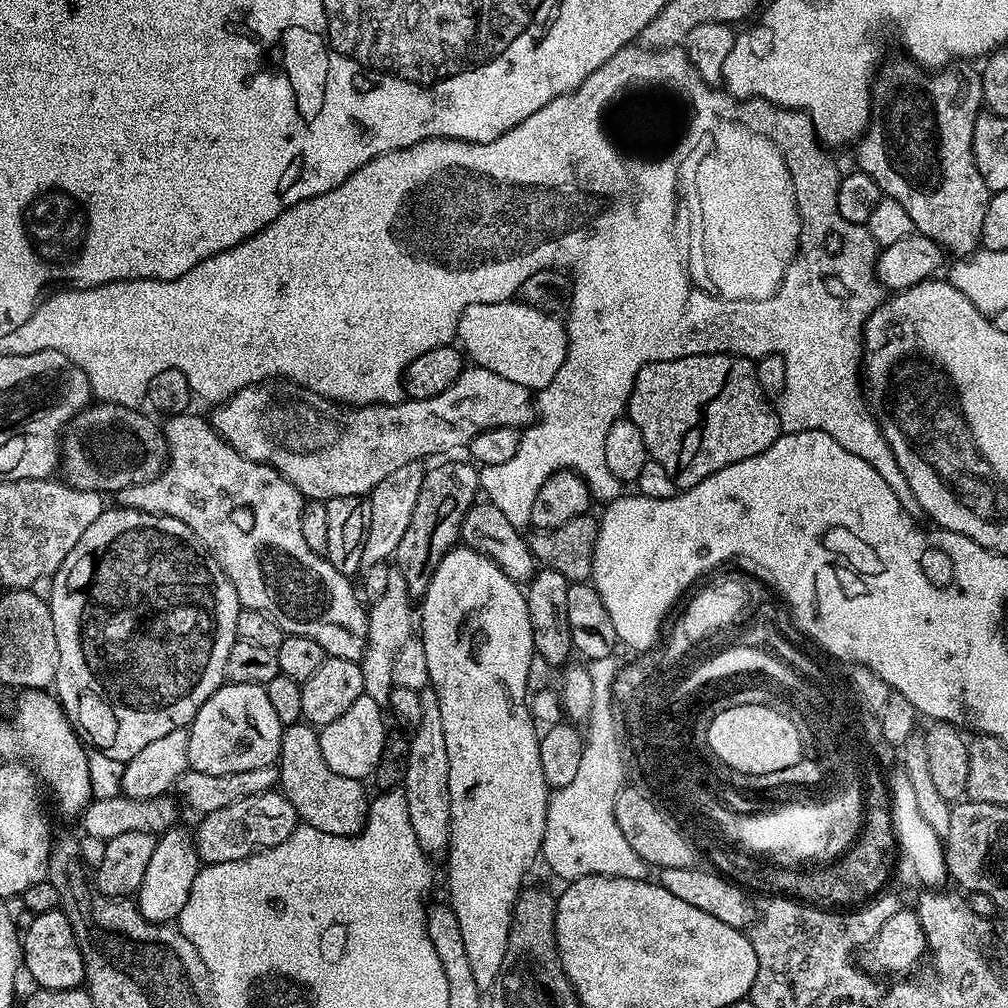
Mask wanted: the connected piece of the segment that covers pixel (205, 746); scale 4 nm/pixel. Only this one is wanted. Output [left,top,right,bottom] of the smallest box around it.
[188,682,285,774]

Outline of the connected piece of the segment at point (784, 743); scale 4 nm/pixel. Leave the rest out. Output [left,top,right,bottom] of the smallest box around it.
[710,703,802,778]

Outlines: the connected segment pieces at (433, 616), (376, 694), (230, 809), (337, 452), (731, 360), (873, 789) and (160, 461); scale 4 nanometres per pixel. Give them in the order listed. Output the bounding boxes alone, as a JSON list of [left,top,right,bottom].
[[418,546,550,990],[358,570,414,706],[194,790,298,865],[210,366,530,501],[626,350,782,490],[748,775,898,910],[58,403,168,494]]

